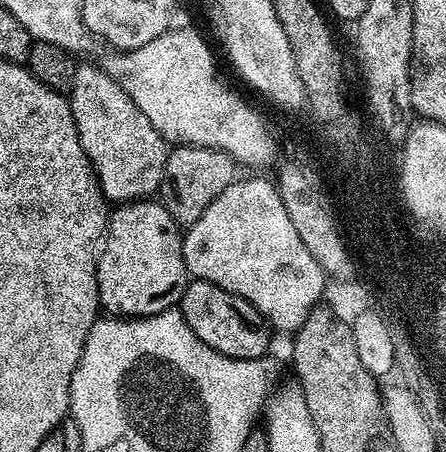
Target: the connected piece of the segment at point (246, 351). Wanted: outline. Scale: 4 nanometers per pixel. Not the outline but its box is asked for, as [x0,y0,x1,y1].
[178,280,273,358]

